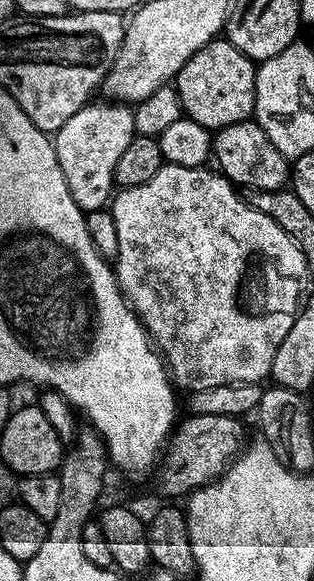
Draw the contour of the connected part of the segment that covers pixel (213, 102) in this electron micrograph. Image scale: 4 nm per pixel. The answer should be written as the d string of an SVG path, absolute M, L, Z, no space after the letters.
M224 37L212 39L183 69L179 72L175 80L177 91L181 95L181 109L188 118L194 119L199 125L210 129L220 129L227 125L235 125L239 121L250 118L253 114L255 105L255 77L257 67L254 60L248 59L235 45L231 45L229 40Z

